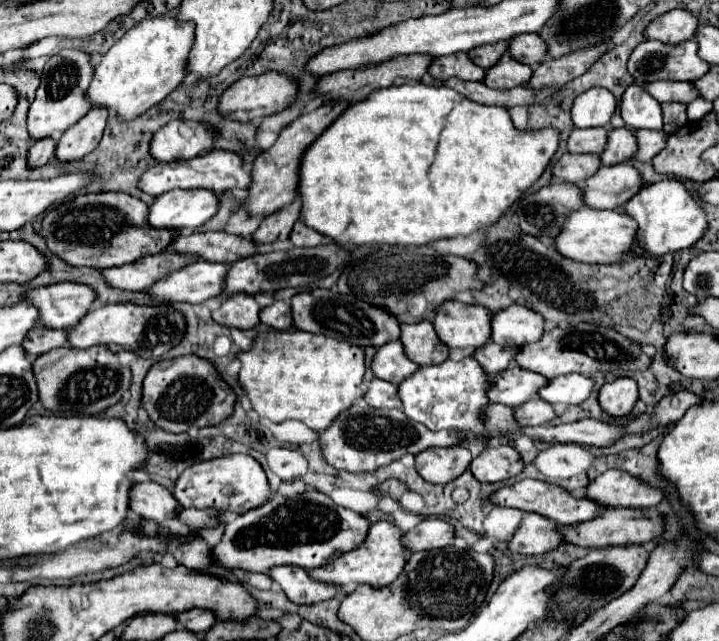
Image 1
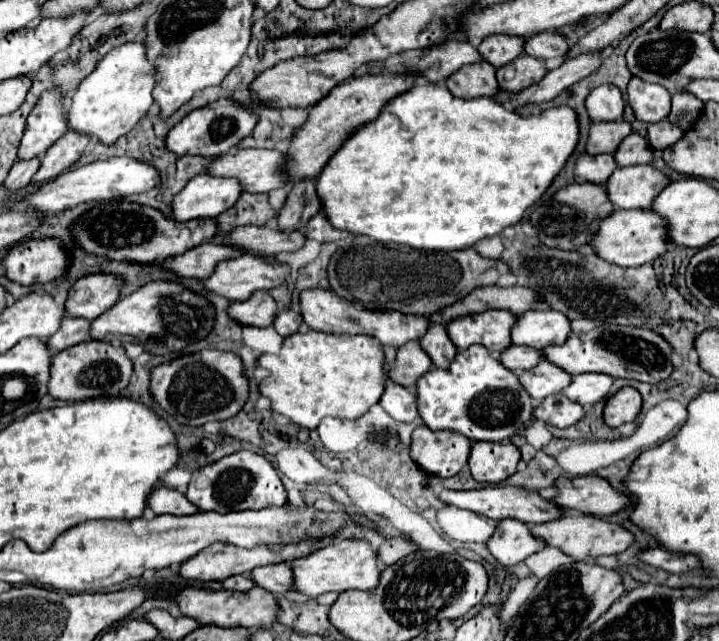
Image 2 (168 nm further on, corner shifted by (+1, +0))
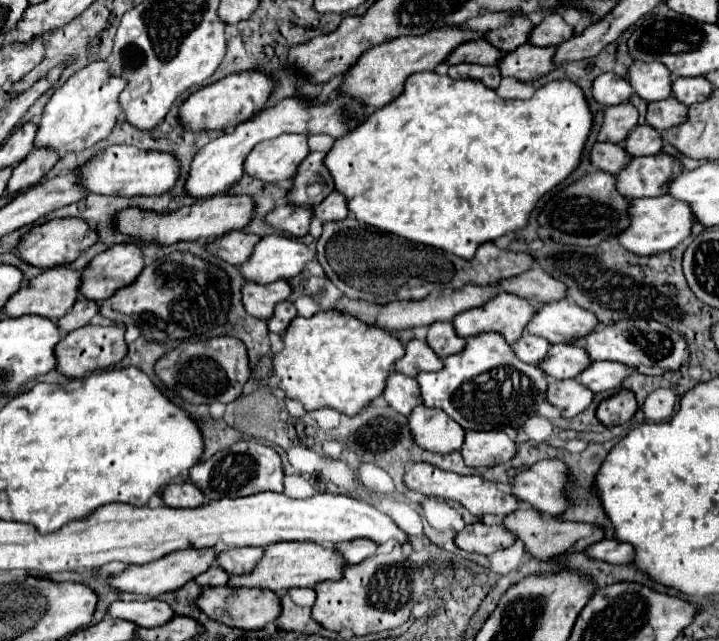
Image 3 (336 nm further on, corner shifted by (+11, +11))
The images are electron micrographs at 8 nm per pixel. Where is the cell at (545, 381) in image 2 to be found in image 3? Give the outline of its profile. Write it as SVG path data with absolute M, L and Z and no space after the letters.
M554 344L548 356L540 362L540 368L556 380L576 378L584 368L592 364L588 352L578 344Z

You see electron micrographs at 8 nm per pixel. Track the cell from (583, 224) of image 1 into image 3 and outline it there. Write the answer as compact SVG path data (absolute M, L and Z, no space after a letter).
M658 196L658 198L636 198L632 200L632 208L628 210L632 216L632 224L628 230L620 232L616 240L630 252L652 256L658 252L666 252L676 248L682 240L686 240L692 232L692 228L698 224L696 216L692 216L692 208L688 208L686 202L676 200L674 196Z

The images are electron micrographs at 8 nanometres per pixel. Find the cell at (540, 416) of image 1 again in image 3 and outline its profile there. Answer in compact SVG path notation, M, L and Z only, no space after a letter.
M576 378L574 380L552 380L548 386L548 402L558 406L566 418L574 418L584 412L594 400L590 388L584 388Z

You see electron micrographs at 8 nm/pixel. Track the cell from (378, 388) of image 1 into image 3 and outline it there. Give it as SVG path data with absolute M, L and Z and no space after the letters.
M392 372L384 390L384 398L388 400L388 404L398 410L404 416L410 416L410 412L422 404L422 396L420 396L420 386L416 384L416 378L404 376L400 372Z

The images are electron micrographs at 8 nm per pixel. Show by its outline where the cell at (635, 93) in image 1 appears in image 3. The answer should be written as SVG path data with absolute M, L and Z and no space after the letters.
M636 60L630 66L628 80L634 92L646 102L664 100L672 94L672 74L660 62L640 62Z

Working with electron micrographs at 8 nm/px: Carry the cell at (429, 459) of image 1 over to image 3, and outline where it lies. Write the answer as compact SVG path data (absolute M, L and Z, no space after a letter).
M418 406L408 418L408 426L418 446L438 454L460 450L464 442L464 428L440 408Z

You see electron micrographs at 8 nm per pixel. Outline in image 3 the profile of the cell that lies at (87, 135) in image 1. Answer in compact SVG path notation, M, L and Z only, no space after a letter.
M34 148L20 164L14 166L8 186L6 186L6 192L18 194L18 192L28 190L30 186L38 184L56 162L58 162L56 152L52 152L48 148Z

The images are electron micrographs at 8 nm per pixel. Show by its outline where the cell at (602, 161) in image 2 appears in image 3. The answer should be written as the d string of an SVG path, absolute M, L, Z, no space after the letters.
M596 144L592 148L592 164L604 172L610 172L610 174L618 174L628 162L630 162L630 156L628 152L620 146L620 144Z

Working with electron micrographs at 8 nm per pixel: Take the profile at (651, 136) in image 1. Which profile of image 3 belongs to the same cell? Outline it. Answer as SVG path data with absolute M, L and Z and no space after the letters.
M674 96L664 98L660 102L650 102L648 104L648 114L646 114L646 122L656 128L656 130L668 130L672 126L678 126L686 120L688 116L688 108L684 104L680 104Z

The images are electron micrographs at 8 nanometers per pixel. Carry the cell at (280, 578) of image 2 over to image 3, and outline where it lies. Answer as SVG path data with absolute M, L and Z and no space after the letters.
M230 548L216 556L216 564L228 574L246 574L262 558L262 548Z

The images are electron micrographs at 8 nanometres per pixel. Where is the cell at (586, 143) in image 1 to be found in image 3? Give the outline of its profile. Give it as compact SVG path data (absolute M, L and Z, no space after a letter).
M624 102L618 106L610 106L606 108L606 116L598 134L598 142L622 144L628 138L630 128L636 128L636 126L638 126L638 110L632 104Z

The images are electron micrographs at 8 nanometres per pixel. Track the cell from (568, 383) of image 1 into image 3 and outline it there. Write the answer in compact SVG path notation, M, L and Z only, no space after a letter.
M594 362L592 368L580 374L580 382L588 386L592 392L616 390L622 386L624 378L632 374L632 368L620 362Z

